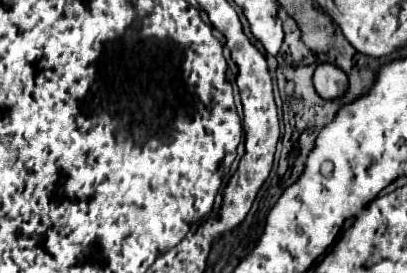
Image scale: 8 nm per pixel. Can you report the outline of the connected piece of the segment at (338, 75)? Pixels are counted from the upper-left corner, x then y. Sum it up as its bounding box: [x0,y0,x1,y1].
[314,63,348,99]

